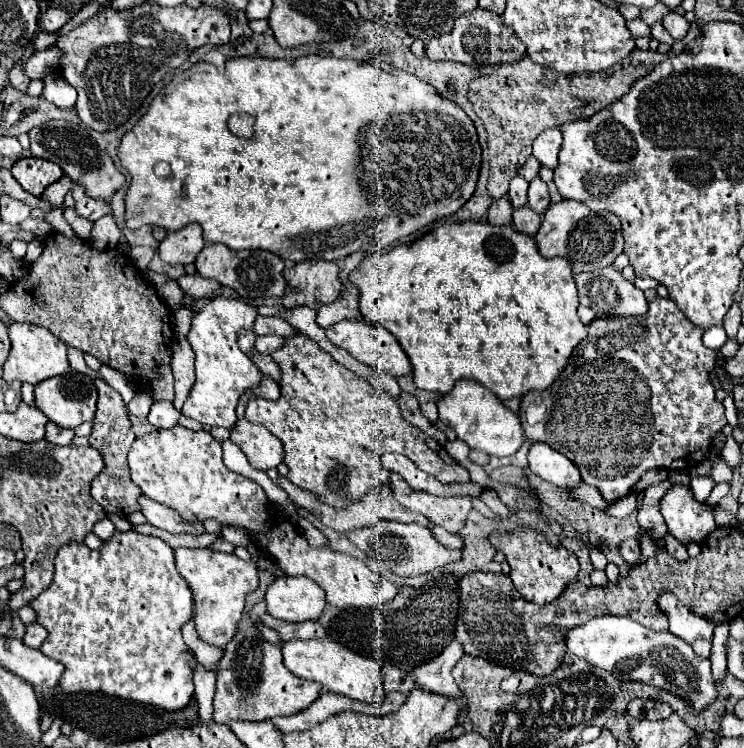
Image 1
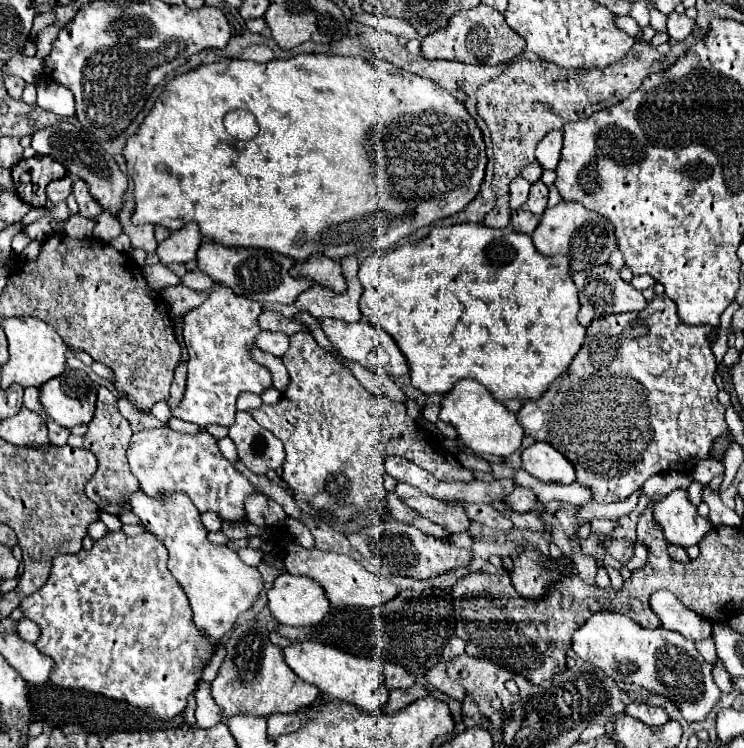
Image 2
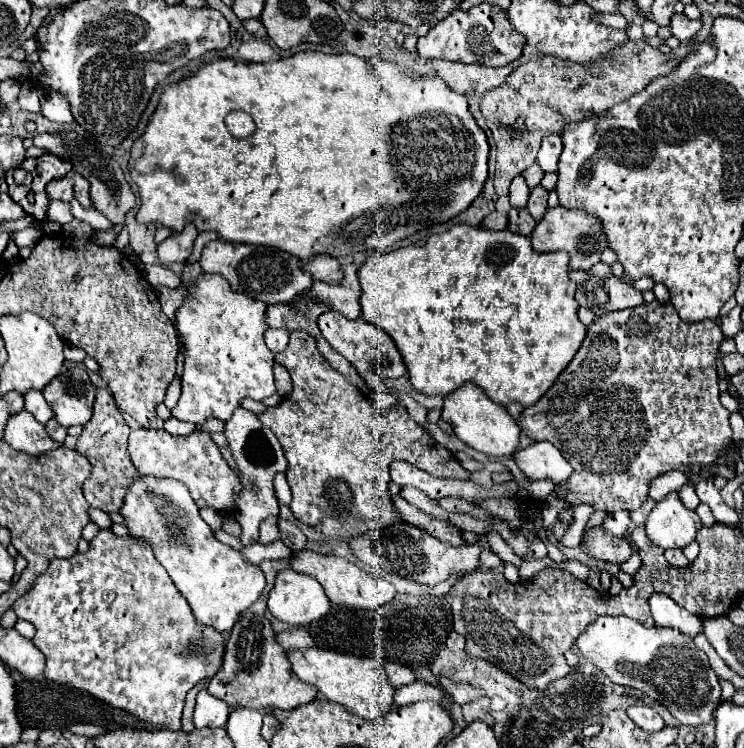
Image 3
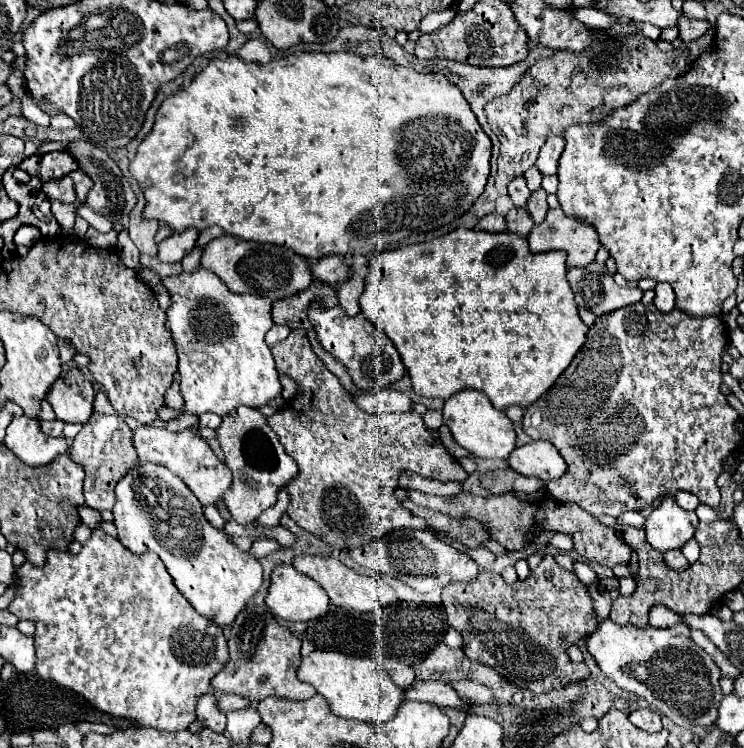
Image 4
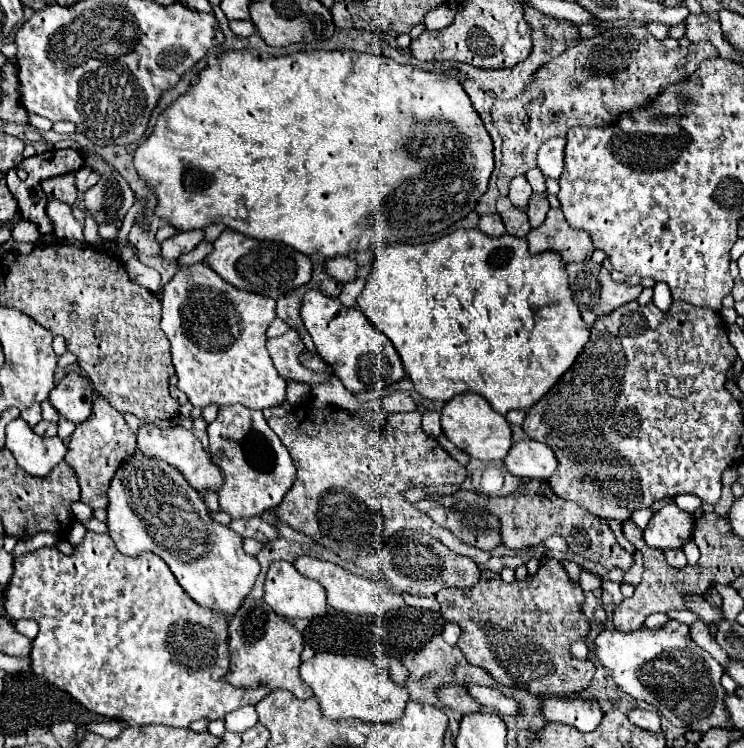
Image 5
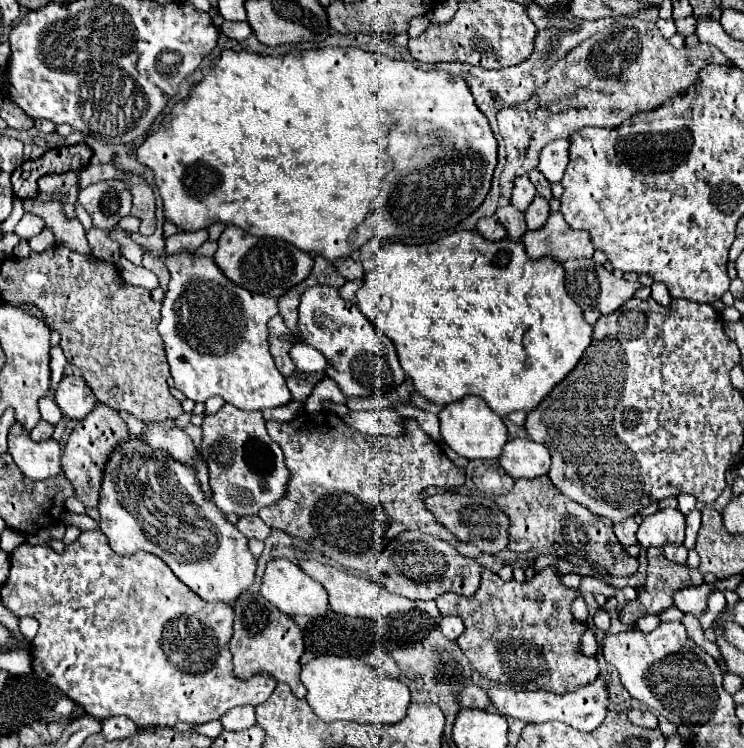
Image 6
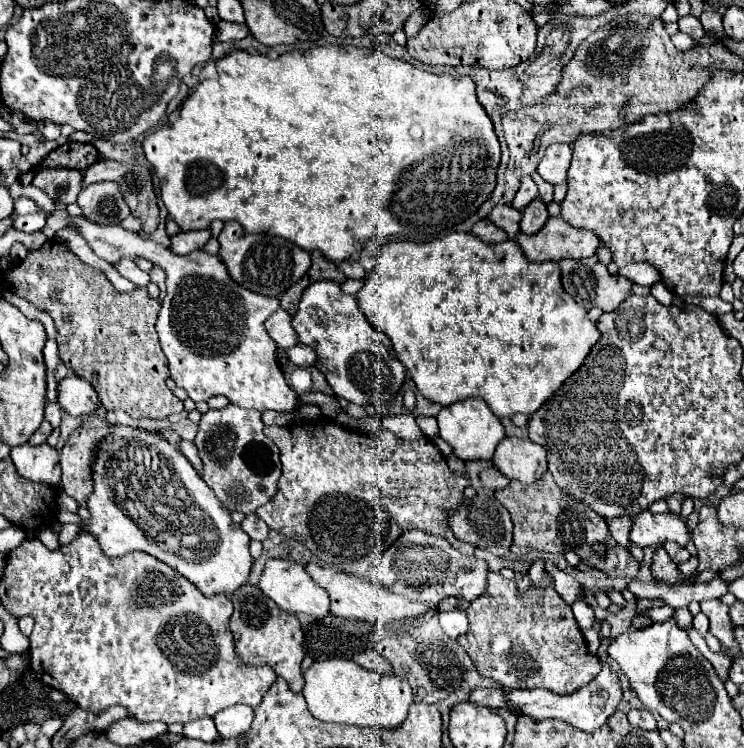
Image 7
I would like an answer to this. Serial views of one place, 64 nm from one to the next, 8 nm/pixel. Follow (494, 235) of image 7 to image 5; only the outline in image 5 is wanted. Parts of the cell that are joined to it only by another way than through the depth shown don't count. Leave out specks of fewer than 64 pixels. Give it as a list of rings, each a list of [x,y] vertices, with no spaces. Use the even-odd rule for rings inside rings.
[[[486,214],[486,216],[482,216],[480,222],[478,222],[478,228],[484,234],[488,234],[488,236],[502,236],[502,234],[506,234],[506,228],[502,224],[500,214]]]

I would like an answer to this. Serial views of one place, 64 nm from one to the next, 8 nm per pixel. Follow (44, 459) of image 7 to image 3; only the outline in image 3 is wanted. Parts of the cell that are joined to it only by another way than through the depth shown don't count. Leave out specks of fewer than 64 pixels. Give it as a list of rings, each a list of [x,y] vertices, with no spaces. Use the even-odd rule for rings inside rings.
[[[22,410],[14,414],[6,428],[4,428],[4,440],[20,452],[28,452],[32,456],[40,456],[52,448],[58,448],[60,444],[48,438],[44,424],[40,424],[28,410]]]

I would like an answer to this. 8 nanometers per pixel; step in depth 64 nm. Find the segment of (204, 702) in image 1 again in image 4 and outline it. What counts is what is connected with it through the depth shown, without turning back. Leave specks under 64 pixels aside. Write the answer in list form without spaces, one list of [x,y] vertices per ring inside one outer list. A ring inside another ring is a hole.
[[[200,696],[198,704],[196,704],[196,720],[200,724],[204,724],[206,728],[214,730],[214,732],[224,732],[226,728],[226,712],[222,712],[218,708],[218,700],[216,696]]]

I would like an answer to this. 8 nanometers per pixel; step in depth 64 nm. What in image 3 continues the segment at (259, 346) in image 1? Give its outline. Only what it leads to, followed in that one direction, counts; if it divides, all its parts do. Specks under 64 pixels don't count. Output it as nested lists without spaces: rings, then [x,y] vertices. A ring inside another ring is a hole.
[[[266,330],[264,342],[266,342],[266,346],[268,346],[274,354],[280,354],[280,352],[284,352],[286,346],[288,346],[288,332],[286,332],[286,330]]]

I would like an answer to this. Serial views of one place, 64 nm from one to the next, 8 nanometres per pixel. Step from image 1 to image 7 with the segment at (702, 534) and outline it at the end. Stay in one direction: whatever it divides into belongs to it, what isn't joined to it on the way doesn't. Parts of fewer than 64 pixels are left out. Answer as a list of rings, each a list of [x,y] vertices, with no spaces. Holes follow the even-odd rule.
[[[644,510],[638,516],[634,516],[630,528],[630,542],[634,542],[634,546],[640,548],[658,546],[664,542],[678,542],[680,546],[686,546],[688,530],[680,514],[650,514],[648,510]]]

